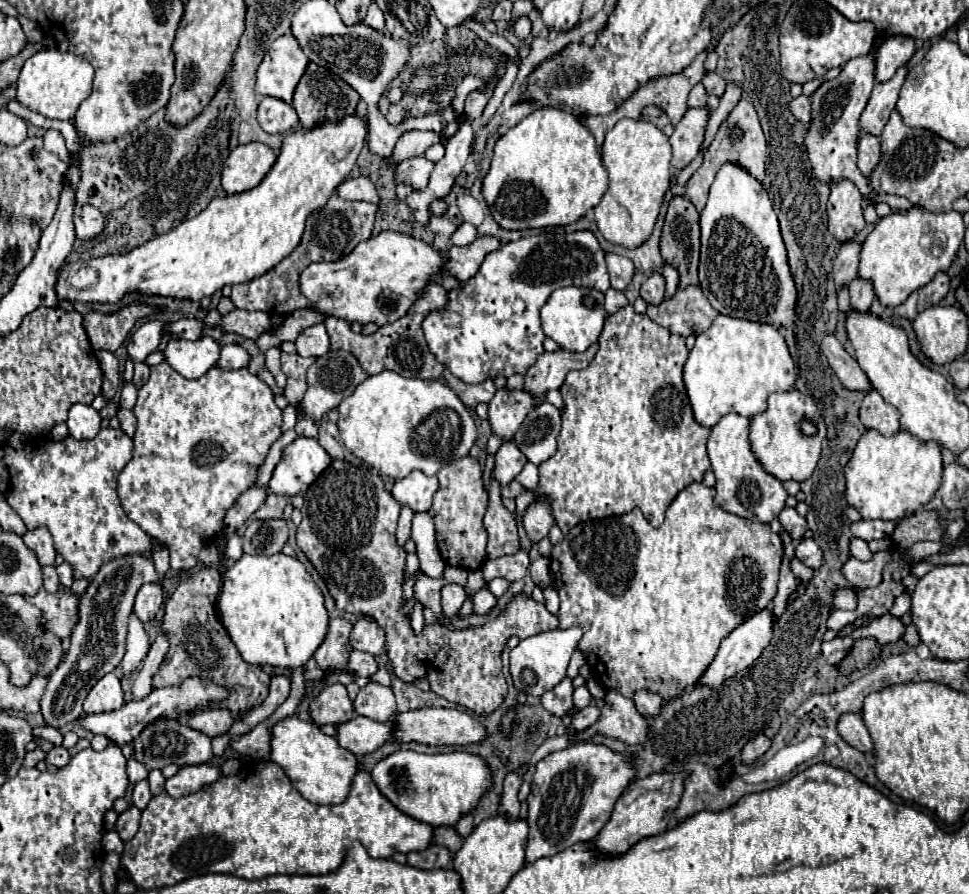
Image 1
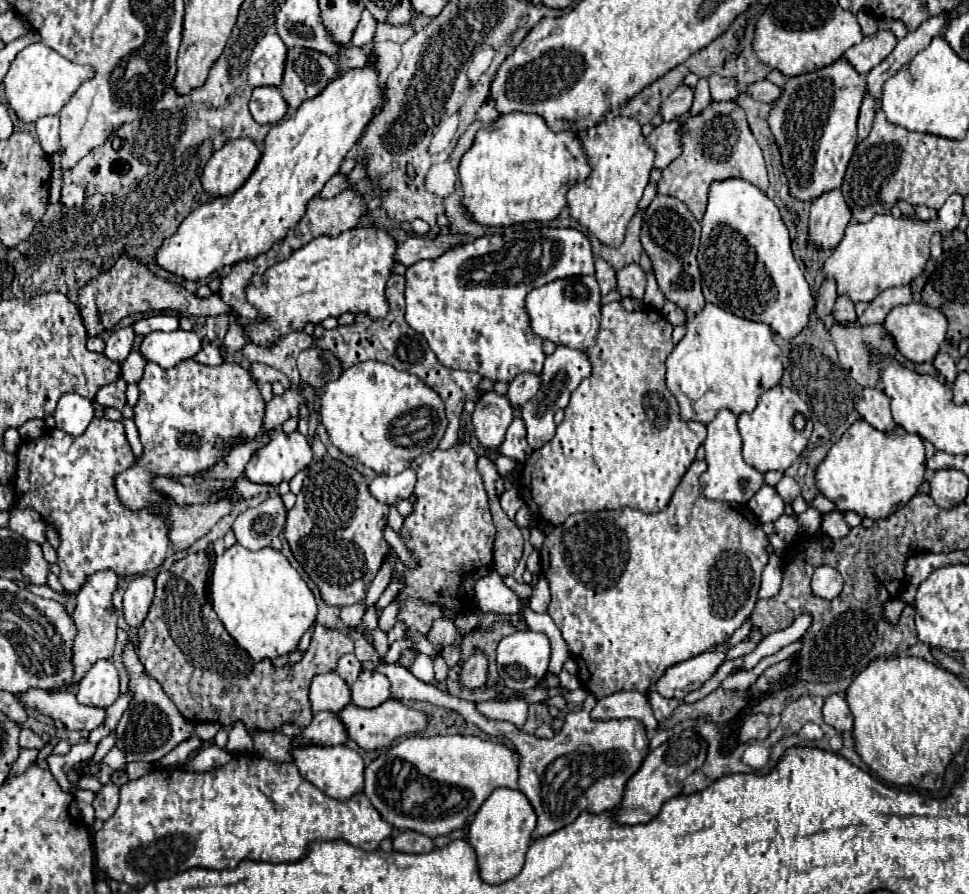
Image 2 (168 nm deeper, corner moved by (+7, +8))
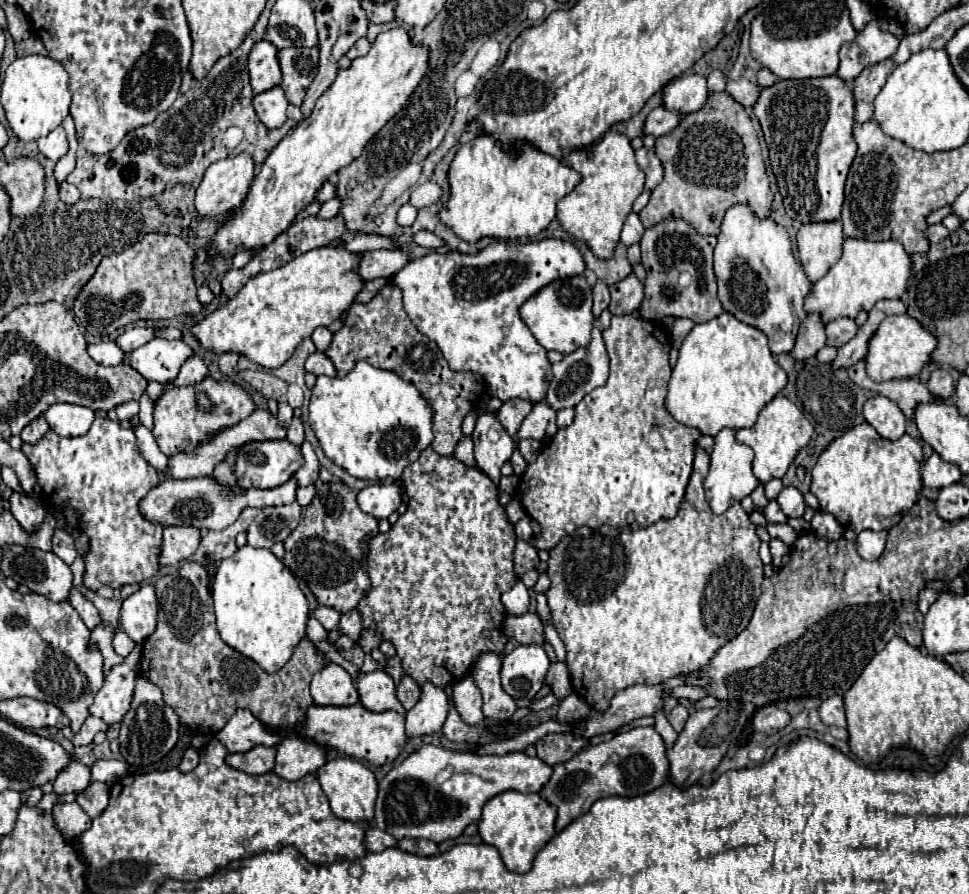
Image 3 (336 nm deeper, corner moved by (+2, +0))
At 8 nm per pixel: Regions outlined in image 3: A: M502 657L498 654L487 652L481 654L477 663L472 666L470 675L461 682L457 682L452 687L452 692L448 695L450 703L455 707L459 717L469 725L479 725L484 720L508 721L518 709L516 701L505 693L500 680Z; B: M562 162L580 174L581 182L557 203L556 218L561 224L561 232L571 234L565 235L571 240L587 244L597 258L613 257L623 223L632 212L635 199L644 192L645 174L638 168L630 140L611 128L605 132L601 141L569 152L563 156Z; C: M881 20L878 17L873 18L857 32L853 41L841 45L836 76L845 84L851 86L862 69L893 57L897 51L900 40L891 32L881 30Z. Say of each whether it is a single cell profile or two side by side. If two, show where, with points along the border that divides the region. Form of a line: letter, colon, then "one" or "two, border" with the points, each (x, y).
A: two, border (470, 675), (481, 694), (481, 710), (486, 718)
B: one
C: one

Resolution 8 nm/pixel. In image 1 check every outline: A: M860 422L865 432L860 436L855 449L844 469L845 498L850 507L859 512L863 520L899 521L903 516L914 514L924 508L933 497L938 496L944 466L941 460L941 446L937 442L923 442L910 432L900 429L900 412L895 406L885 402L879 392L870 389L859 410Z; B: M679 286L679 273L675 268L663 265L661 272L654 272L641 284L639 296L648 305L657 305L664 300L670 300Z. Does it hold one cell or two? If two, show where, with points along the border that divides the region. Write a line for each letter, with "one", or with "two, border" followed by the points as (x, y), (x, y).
A: two, border (866, 429), (876, 429), (886, 436), (890, 436), (900, 429)
B: two, border (660, 272), (664, 279), (664, 299)

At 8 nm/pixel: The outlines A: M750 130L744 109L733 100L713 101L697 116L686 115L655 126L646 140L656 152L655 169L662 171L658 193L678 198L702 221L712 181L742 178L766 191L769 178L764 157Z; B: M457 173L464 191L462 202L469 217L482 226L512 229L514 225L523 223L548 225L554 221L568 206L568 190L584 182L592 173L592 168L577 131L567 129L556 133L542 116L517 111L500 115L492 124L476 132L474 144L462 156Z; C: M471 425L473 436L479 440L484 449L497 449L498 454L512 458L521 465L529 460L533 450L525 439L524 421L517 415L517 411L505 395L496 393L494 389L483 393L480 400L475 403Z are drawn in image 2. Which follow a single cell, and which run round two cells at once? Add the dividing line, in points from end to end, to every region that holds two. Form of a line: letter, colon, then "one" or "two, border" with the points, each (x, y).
A: two, border (681, 119), (681, 151), (661, 170)
B: one
C: two, border (516, 414), (507, 427), (503, 439), (497, 448)

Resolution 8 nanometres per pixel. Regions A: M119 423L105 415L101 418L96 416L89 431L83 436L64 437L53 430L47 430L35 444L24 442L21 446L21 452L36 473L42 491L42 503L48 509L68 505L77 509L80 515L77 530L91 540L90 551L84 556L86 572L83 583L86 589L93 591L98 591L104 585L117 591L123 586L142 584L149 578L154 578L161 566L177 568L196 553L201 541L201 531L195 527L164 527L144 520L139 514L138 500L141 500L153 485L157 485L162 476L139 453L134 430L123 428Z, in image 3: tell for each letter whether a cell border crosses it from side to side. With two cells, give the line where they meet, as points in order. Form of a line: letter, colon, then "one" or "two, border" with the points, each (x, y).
A: two, border (164, 527), (157, 549), (157, 563), (160, 566)

